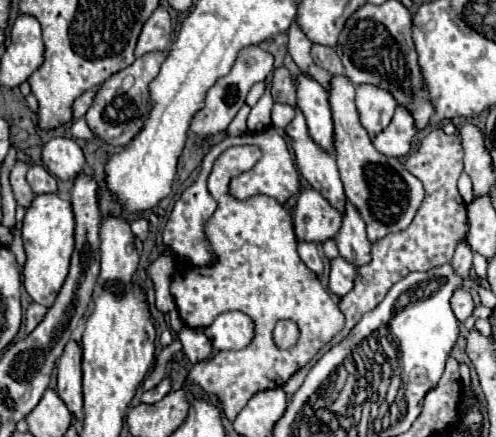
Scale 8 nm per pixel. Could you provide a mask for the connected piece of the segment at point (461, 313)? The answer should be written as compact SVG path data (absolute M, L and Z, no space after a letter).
M464 288L464 290L458 290L454 296L452 296L452 308L454 308L454 314L460 322L464 322L466 318L472 316L474 312L474 302L472 302L472 296L470 292Z

